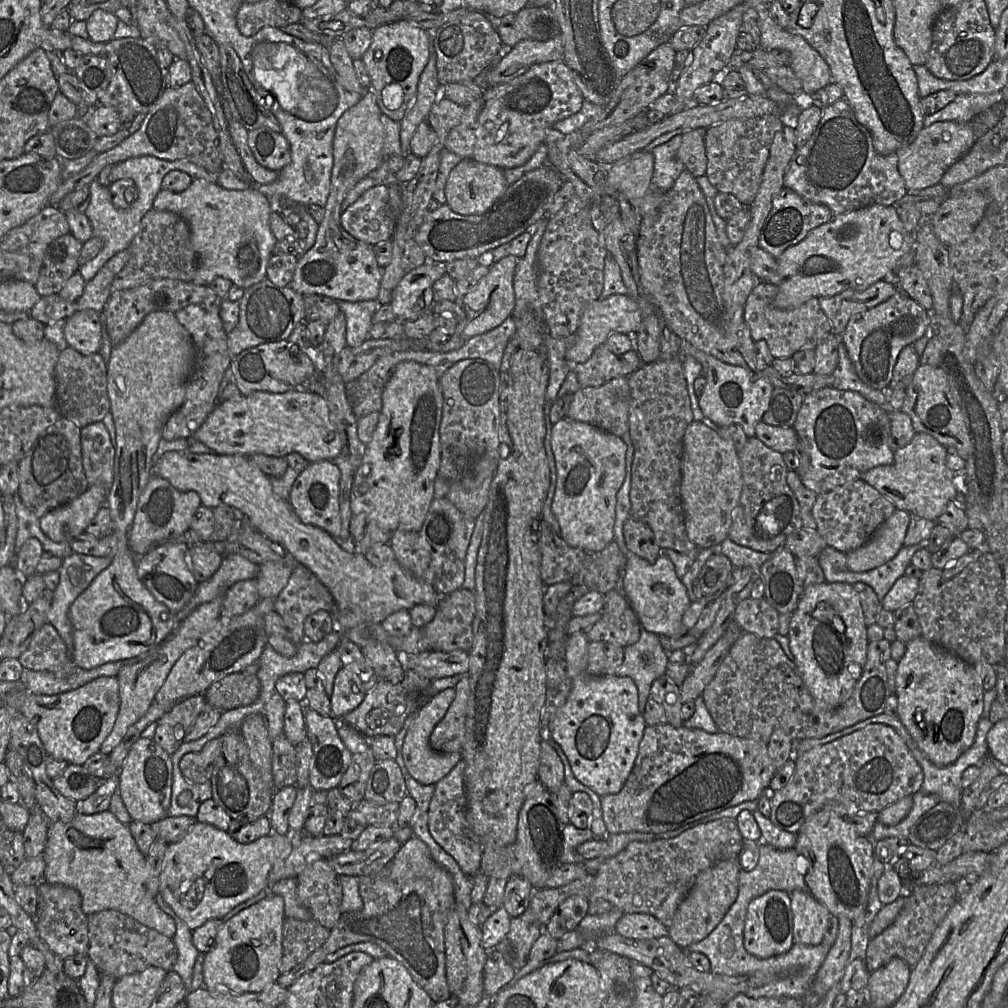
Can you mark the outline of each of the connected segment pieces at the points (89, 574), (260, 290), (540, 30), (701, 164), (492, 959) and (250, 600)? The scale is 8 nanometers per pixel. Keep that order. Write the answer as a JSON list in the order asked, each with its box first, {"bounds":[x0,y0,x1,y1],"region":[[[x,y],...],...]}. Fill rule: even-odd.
[{"bounds":[45,552,112,657],"region":[[[72,552],[70,555],[63,558],[61,567],[58,570],[59,583],[56,589],[52,593],[45,593],[50,594],[51,598],[51,607],[47,615],[48,623],[51,624],[57,630],[60,637],[65,642],[67,650],[71,654],[71,657],[73,653],[73,627],[69,617],[70,606],[77,599],[77,597],[81,595],[89,587],[89,585],[96,578],[96,576],[111,564],[111,560],[112,558],[108,557],[96,557]]]},{"bounds":[227,278,305,357],"region":[[[265,278],[245,290],[239,301],[239,320],[227,335],[228,350],[232,357],[260,344],[286,340],[296,325],[305,322],[304,296],[289,286],[279,287]]]},{"bounds":[496,5,560,47],"region":[[[527,5],[517,13],[502,16],[496,31],[503,44],[514,47],[522,40],[546,41],[560,34],[558,21],[550,7]]]},{"bounds":[676,128,707,178],"region":[[[697,128],[682,134],[676,157],[694,178],[706,174],[707,157],[704,136],[707,129]]]},{"bounds":[483,949,516,997],"region":[[[487,949],[487,960],[483,972],[485,995],[490,997],[497,995],[511,982],[516,972],[497,949]]]},{"bounds":[220,578,259,618],"region":[[[255,578],[238,581],[224,592],[220,617],[230,618],[241,615],[259,600]]]}]

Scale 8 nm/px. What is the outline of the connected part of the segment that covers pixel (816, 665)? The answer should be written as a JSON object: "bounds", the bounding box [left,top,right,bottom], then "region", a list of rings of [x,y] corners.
{"bounds":[787,581,869,708],"region":[[[826,581],[808,586],[800,595],[797,607],[791,614],[787,636],[798,673],[816,703],[826,708],[842,705],[851,696],[863,672],[869,643],[860,599],[853,586]]]}

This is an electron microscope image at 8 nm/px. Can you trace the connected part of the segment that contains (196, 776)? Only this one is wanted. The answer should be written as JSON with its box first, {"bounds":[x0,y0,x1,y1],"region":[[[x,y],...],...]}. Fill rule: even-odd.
{"bounds":[179,736,222,784],"region":[[[222,736],[208,741],[201,751],[185,754],[179,763],[180,771],[186,781],[196,784],[210,779],[215,760],[221,753]]]}

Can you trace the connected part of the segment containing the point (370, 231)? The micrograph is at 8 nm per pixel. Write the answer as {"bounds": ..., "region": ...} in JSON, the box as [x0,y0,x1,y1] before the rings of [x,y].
{"bounds":[341,184,396,245],"region":[[[379,184],[365,191],[341,213],[342,227],[354,238],[370,245],[390,240],[396,220],[389,207],[389,188]]]}

